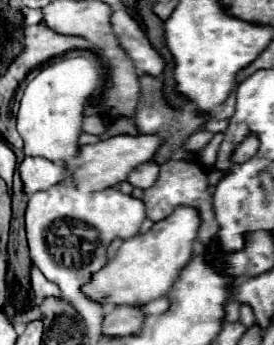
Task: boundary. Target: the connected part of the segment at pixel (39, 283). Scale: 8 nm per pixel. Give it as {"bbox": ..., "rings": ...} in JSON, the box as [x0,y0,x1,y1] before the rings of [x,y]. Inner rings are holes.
{"bbox":[31,267,65,303],"rings":[[[37,267],[31,269],[31,287],[35,291],[35,297],[37,301],[41,303],[45,297],[57,297],[57,299],[65,299],[61,295],[61,291],[57,289],[57,285],[53,285]]]}

